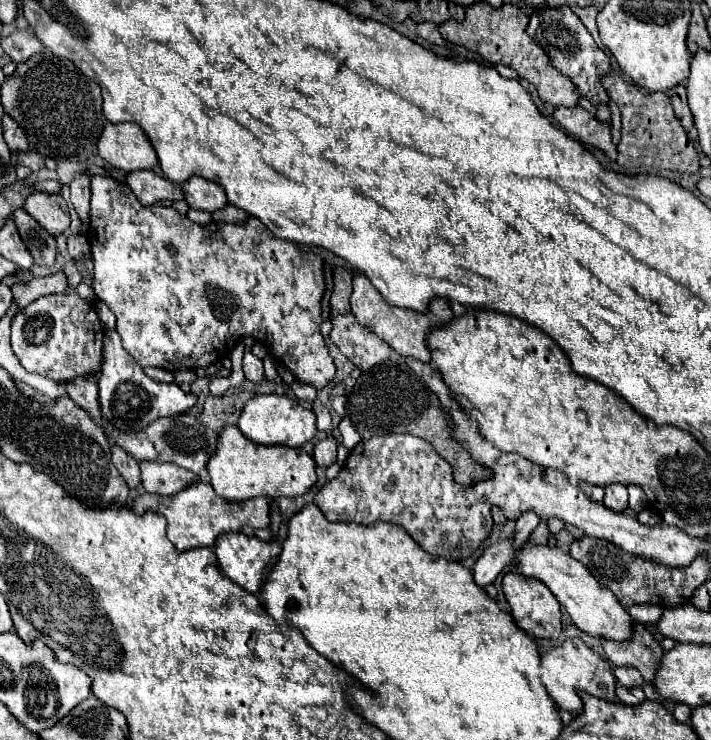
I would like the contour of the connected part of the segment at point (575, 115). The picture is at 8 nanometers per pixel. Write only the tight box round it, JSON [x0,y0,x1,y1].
[554,105,616,161]

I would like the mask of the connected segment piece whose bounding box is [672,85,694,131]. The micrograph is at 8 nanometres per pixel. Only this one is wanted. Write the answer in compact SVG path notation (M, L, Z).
M676 85L672 91L674 91L674 95L672 95L674 113L676 113L676 117L680 119L682 127L684 127L686 131L690 131L694 123L692 123L692 113L690 113L688 101L686 101L686 89L684 89L684 85Z

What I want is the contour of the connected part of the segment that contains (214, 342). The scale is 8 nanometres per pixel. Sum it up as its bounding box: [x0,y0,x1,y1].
[86,175,336,389]

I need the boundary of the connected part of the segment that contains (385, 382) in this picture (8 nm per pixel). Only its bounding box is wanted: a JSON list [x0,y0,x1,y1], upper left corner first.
[346,353,490,487]

